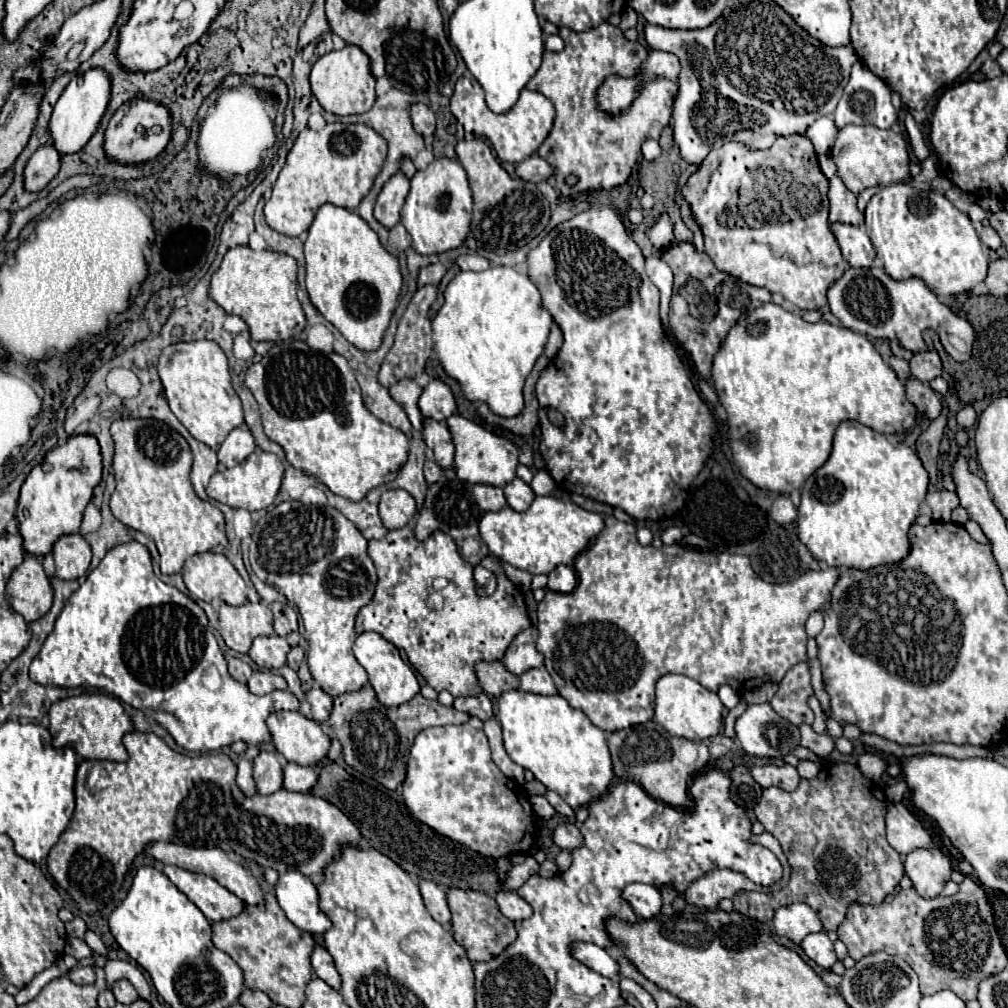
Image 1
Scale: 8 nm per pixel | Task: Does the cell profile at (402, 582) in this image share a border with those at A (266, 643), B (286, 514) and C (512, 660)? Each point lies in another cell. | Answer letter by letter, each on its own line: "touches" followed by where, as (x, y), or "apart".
A: apart
B: touches (374, 588)
C: touches (513, 639)

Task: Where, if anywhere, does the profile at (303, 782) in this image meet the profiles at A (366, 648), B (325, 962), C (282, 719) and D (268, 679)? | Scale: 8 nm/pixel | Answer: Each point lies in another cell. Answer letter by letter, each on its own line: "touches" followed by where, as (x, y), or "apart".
A: apart
B: apart
C: touches (300, 764)
D: apart

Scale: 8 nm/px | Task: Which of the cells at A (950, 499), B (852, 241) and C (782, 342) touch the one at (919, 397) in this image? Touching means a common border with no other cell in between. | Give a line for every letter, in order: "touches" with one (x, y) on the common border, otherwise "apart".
A: apart
B: apart
C: touches (908, 399)

